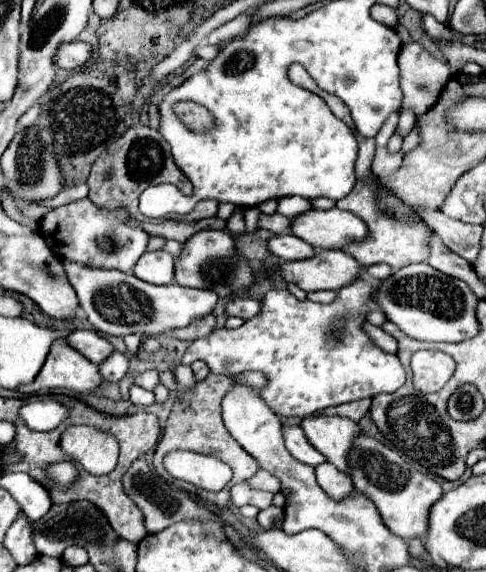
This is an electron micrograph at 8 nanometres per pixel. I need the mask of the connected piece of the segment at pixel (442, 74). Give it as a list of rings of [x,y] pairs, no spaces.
[[[419,43],[403,45],[399,53],[399,69],[403,91],[399,111],[409,109],[415,115],[423,115],[433,105],[433,91],[443,89],[451,79],[449,65],[431,57]]]

